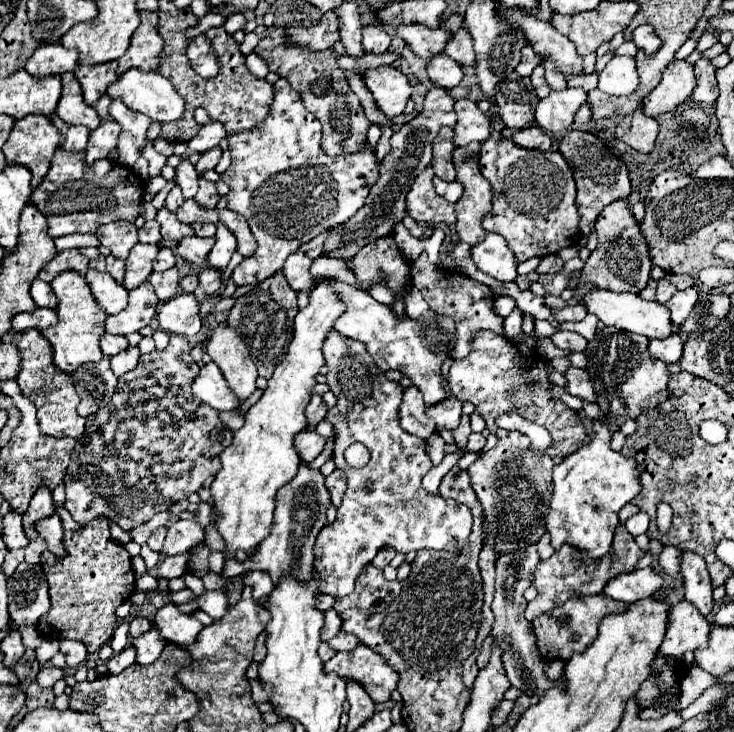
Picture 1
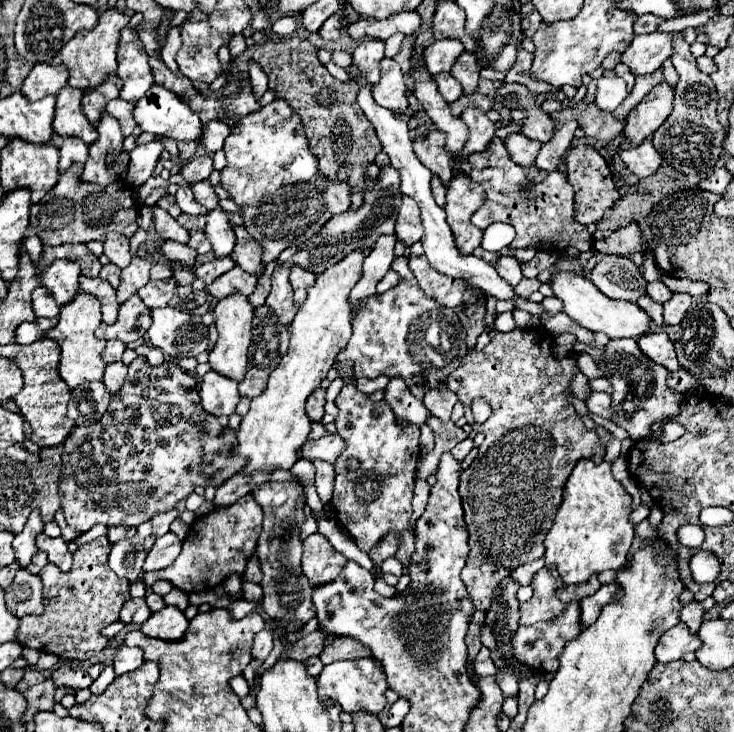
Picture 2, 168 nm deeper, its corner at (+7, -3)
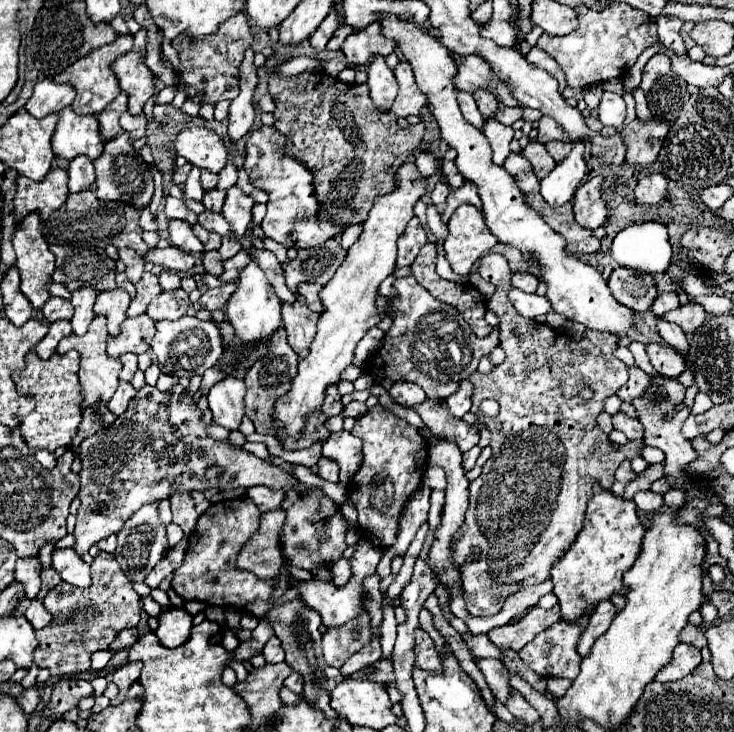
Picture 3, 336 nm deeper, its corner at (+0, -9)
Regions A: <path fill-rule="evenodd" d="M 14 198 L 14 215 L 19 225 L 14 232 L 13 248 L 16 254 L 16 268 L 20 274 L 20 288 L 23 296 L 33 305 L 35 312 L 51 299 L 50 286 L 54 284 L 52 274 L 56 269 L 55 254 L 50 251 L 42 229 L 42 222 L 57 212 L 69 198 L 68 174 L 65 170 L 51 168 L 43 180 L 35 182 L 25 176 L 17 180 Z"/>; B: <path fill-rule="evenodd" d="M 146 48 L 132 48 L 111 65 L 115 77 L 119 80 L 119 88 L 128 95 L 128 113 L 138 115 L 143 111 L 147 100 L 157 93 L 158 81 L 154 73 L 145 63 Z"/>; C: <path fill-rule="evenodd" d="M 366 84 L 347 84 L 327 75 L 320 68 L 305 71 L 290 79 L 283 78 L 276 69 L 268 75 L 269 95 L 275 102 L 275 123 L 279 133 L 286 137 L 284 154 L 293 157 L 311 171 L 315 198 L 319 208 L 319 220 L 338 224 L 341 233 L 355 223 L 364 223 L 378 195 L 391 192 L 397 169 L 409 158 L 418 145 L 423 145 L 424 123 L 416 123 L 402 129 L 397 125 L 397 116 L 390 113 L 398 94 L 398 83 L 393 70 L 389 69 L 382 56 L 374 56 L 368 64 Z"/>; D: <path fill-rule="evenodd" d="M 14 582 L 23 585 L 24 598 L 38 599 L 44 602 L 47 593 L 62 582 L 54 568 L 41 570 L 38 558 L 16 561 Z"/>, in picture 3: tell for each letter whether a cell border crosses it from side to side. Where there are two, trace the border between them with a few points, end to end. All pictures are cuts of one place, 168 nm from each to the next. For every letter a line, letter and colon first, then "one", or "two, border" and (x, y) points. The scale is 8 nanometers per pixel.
A: two, border (42, 221), (35, 212), (30, 212), (20, 224)
B: one
C: two, border (366, 83), (372, 104), (378, 110), (389, 112)
D: two, border (42, 570), (39, 573), (40, 589), (36, 598)

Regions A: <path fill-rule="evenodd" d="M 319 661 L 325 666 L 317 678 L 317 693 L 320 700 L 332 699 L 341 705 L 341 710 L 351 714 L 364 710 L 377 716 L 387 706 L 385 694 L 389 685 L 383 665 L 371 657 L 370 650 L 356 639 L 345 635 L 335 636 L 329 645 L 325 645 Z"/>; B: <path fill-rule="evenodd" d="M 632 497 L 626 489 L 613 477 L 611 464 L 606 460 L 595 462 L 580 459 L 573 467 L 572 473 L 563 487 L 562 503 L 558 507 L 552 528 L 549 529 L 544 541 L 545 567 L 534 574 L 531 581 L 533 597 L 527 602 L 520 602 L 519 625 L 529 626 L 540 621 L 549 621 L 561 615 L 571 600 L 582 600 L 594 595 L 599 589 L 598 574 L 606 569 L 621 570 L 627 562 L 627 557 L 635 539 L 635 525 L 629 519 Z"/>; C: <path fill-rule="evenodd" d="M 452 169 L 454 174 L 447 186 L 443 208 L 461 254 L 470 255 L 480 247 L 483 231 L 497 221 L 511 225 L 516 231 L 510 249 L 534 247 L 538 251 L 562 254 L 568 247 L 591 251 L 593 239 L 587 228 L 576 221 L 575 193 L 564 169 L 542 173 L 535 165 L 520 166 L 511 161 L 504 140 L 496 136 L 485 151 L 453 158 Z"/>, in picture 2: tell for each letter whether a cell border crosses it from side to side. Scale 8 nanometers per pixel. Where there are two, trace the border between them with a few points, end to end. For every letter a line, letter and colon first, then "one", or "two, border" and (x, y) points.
A: two, border (370, 656), (336, 660), (325, 666)
B: two, border (545, 567), (553, 566), (566, 584), (583, 582), (592, 574), (597, 574)
C: two, border (454, 173), (466, 174), (484, 189), (483, 202), (471, 218), (482, 232)

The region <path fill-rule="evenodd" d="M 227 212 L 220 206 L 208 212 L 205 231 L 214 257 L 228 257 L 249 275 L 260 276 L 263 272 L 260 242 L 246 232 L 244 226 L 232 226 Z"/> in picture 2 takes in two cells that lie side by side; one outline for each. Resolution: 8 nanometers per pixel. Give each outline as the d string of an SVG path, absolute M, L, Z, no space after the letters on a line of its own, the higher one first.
M220 206L208 212L205 231L214 257L228 257L235 247L235 233L227 212Z
M233 226L235 233L235 247L230 254L230 258L236 263L236 266L241 267L249 275L260 276L263 272L261 261L262 247L260 242L253 239L246 232L244 226Z

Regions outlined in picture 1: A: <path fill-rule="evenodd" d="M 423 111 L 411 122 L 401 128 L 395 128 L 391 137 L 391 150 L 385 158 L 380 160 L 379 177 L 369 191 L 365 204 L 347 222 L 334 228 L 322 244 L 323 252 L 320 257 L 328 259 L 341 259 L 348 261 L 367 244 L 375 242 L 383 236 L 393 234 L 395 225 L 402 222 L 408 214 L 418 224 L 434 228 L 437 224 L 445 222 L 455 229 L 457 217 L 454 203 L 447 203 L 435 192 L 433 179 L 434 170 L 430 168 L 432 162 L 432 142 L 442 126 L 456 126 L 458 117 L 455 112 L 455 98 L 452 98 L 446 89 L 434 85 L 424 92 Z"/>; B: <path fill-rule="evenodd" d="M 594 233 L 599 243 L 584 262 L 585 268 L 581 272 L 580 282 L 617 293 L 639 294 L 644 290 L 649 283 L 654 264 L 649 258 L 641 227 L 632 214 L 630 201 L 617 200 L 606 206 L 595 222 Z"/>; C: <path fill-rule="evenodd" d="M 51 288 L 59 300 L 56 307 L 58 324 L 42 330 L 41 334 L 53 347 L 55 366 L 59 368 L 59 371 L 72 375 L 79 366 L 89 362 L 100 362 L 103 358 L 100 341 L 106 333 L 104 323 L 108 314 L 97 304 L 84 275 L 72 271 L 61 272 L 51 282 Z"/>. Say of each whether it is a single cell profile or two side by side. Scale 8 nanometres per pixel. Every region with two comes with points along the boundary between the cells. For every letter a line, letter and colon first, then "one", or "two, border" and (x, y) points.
A: two, border (429, 167), (412, 182), (406, 193), (405, 211), (407, 213)
B: one
C: one

